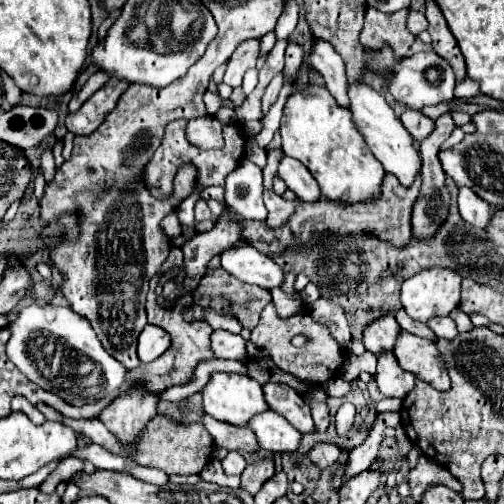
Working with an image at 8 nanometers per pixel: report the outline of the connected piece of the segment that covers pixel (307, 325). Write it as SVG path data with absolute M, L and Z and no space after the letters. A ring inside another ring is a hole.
M267 304L263 308L259 324L251 330L250 341L259 349L269 350L273 362L281 370L285 370L289 374L295 374L295 376L301 376L301 380L309 380L309 384L327 382L329 378L333 378L339 372L337 368L341 368L341 364L343 364L343 352L341 352L339 344L329 336L329 332L325 332L325 328L321 328L321 324L313 322L313 318L305 312L299 312L293 318L281 320L277 316L273 304ZM297 334L307 336L307 340L309 340L307 346L295 348L291 344L291 338L297 336Z

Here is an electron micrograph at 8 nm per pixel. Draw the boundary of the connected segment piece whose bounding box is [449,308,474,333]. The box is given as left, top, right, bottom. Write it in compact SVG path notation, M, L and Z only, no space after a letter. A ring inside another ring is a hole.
M455 308L449 316L455 321L460 333L470 331L474 327L469 316L459 308Z

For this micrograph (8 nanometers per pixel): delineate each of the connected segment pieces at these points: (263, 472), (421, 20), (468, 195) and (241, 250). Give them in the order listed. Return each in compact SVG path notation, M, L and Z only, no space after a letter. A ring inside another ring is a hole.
M261 460L253 466L247 466L241 474L241 488L255 496L261 490L261 486L273 476L273 468L275 468L273 460Z
M409 10L409 18L407 18L407 28L417 36L419 32L427 30L427 18L417 12L417 10Z
M459 188L457 202L459 202L459 212L465 222L469 222L471 226L481 228L481 230L487 228L487 224L493 216L491 204L485 204L485 200L475 196L473 190L469 190L469 188Z
M233 246L221 252L221 266L245 284L261 286L265 290L283 286L283 268L249 246Z

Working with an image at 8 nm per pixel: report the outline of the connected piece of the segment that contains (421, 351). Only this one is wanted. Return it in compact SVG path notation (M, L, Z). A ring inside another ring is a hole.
M401 332L395 348L395 358L405 372L413 372L417 380L431 384L435 390L443 392L451 388L443 358L431 340Z

